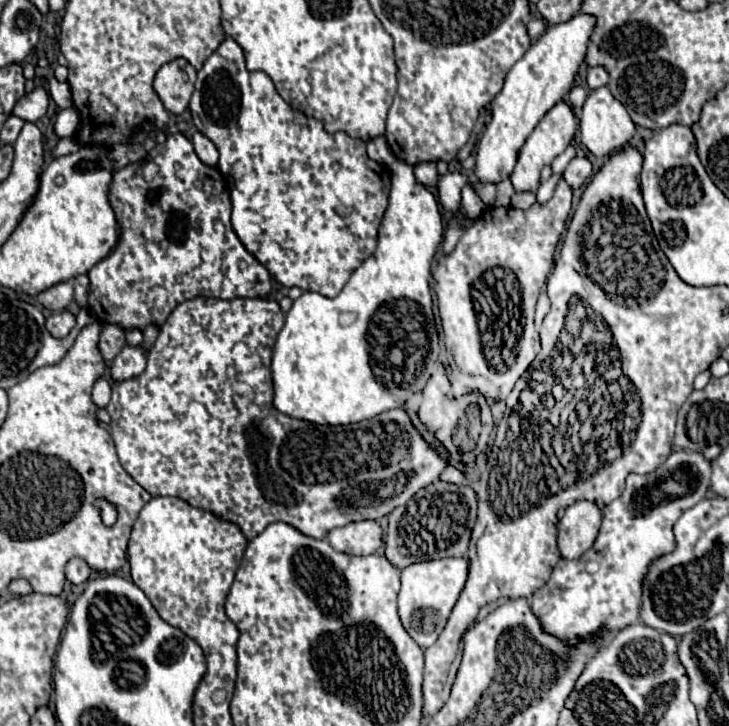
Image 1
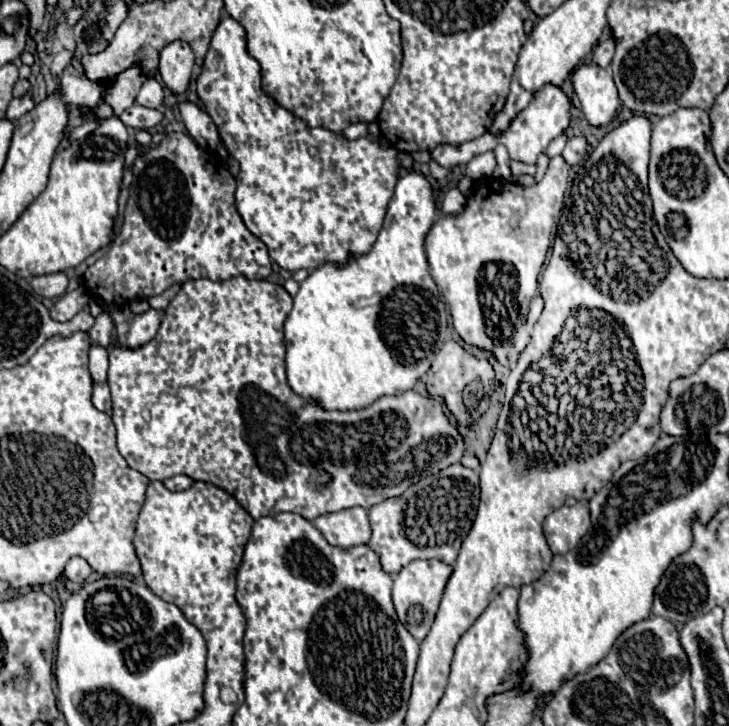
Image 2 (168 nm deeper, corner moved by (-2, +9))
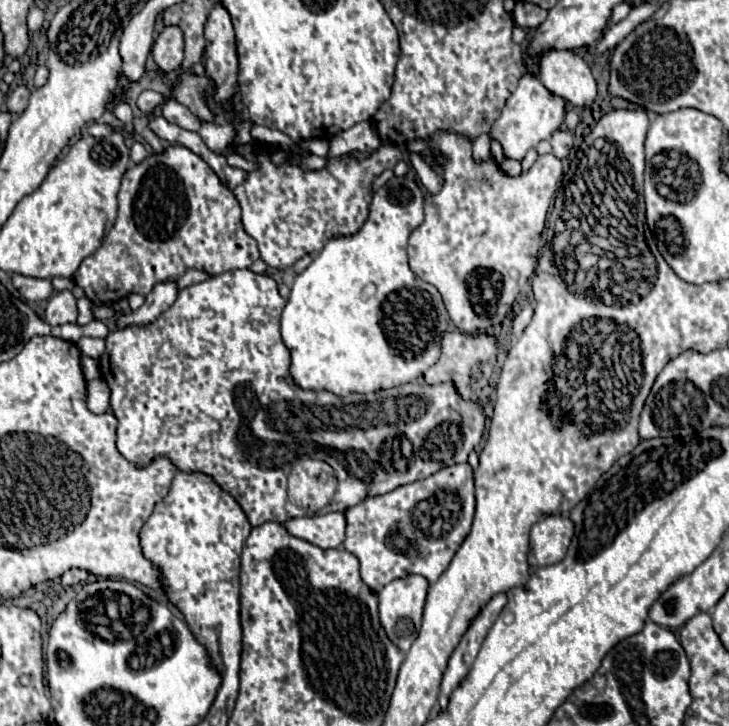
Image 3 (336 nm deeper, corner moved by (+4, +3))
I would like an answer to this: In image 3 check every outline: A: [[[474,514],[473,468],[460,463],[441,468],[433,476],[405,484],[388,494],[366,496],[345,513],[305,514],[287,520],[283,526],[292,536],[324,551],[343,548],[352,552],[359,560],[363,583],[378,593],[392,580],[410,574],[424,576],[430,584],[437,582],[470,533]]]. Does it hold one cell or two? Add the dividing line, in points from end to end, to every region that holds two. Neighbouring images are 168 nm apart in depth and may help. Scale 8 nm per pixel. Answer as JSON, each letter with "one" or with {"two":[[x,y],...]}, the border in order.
{"A":{"two":[[345,513],[345,537],[342,541],[342,547]]}}

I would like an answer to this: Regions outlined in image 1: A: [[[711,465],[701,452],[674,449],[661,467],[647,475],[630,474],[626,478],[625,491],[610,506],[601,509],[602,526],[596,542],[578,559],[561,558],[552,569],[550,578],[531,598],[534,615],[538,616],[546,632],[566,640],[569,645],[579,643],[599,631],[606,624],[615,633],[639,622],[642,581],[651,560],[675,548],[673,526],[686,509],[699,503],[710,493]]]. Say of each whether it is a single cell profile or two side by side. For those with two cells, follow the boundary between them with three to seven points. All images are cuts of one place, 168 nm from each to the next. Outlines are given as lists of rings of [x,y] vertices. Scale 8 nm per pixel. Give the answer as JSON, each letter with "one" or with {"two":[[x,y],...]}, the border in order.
{"A":"one"}

